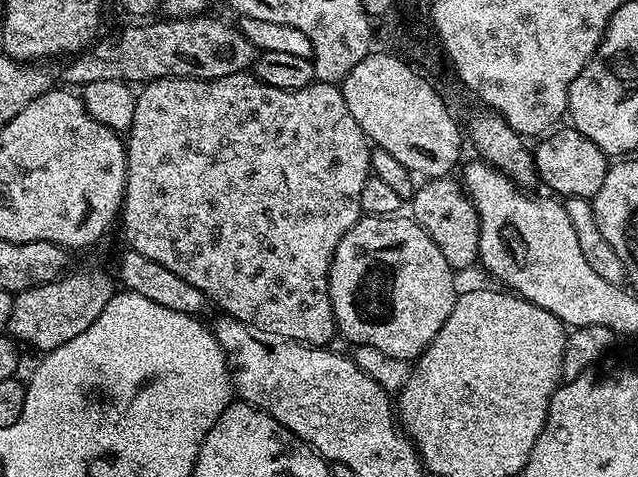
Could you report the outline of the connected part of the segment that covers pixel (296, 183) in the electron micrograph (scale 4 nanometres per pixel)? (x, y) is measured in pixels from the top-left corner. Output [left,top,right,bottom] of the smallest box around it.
[121,71,372,346]

